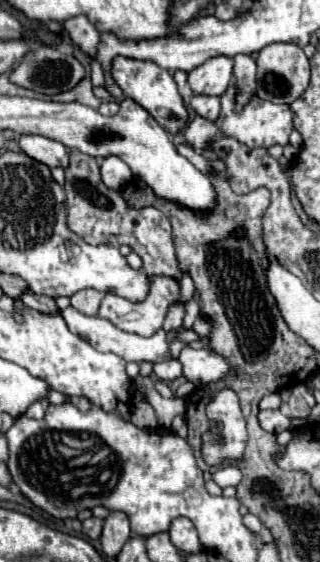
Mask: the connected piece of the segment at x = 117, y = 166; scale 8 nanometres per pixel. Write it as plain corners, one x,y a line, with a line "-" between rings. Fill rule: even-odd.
107,156
101,162
101,176
109,188
121,190
131,180
133,172
119,156

